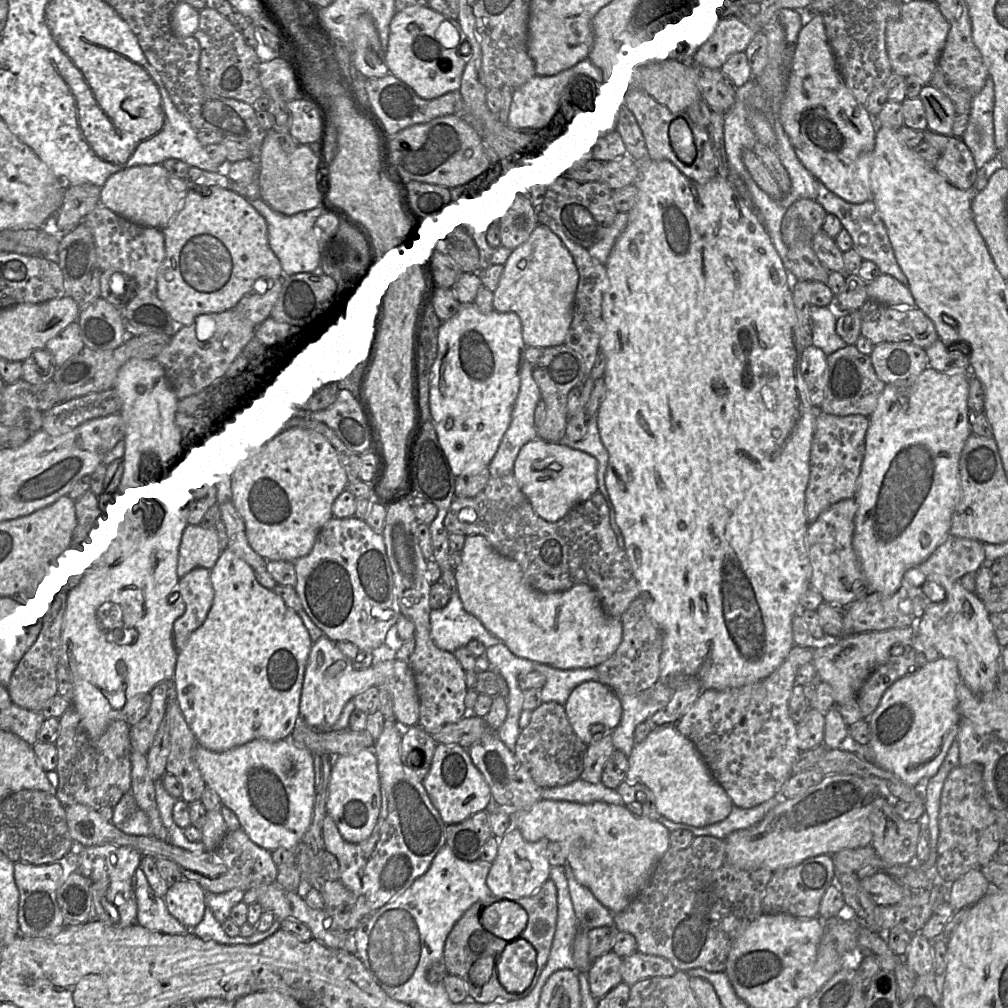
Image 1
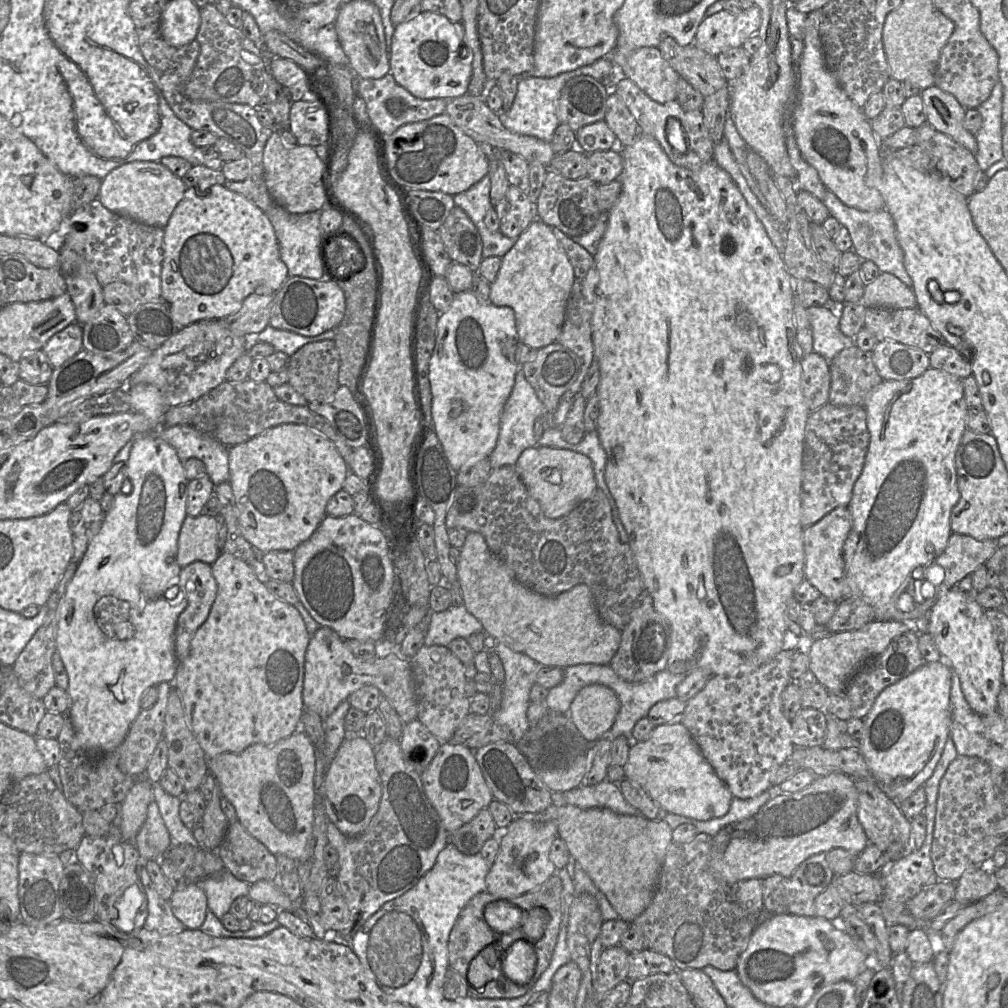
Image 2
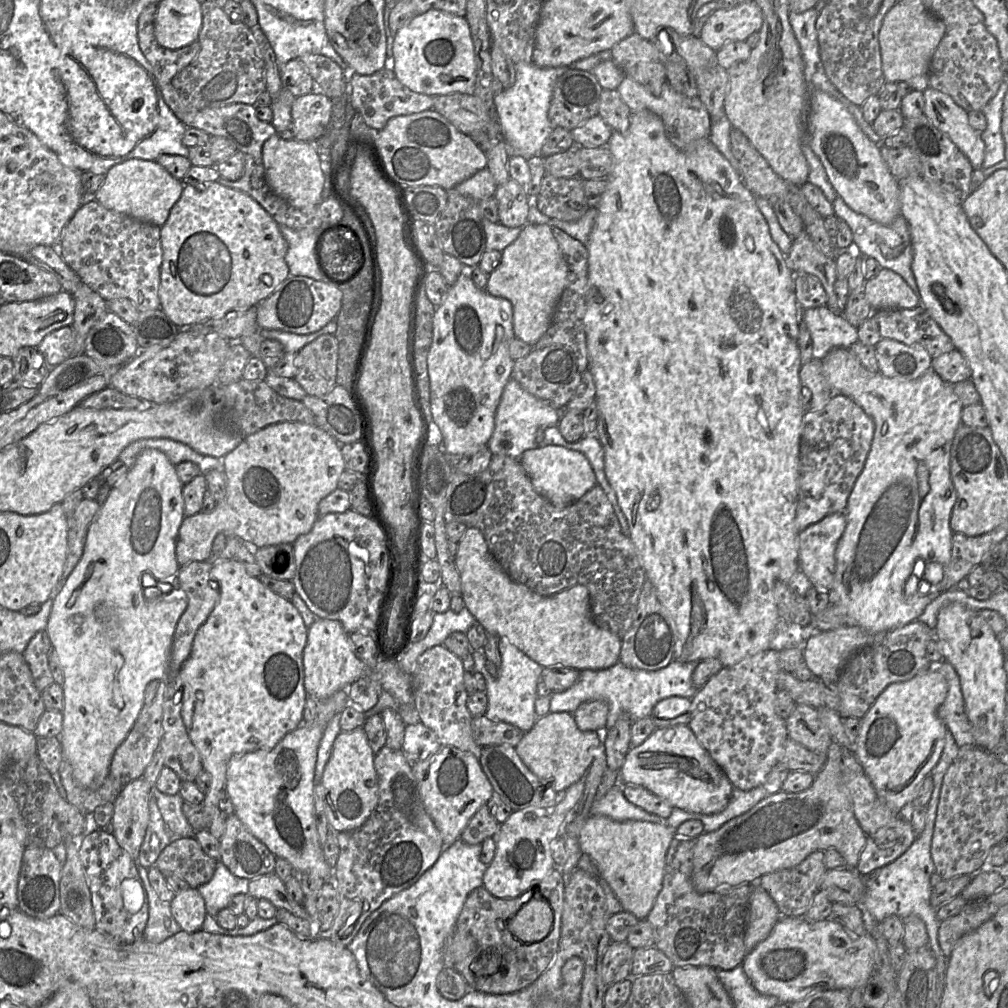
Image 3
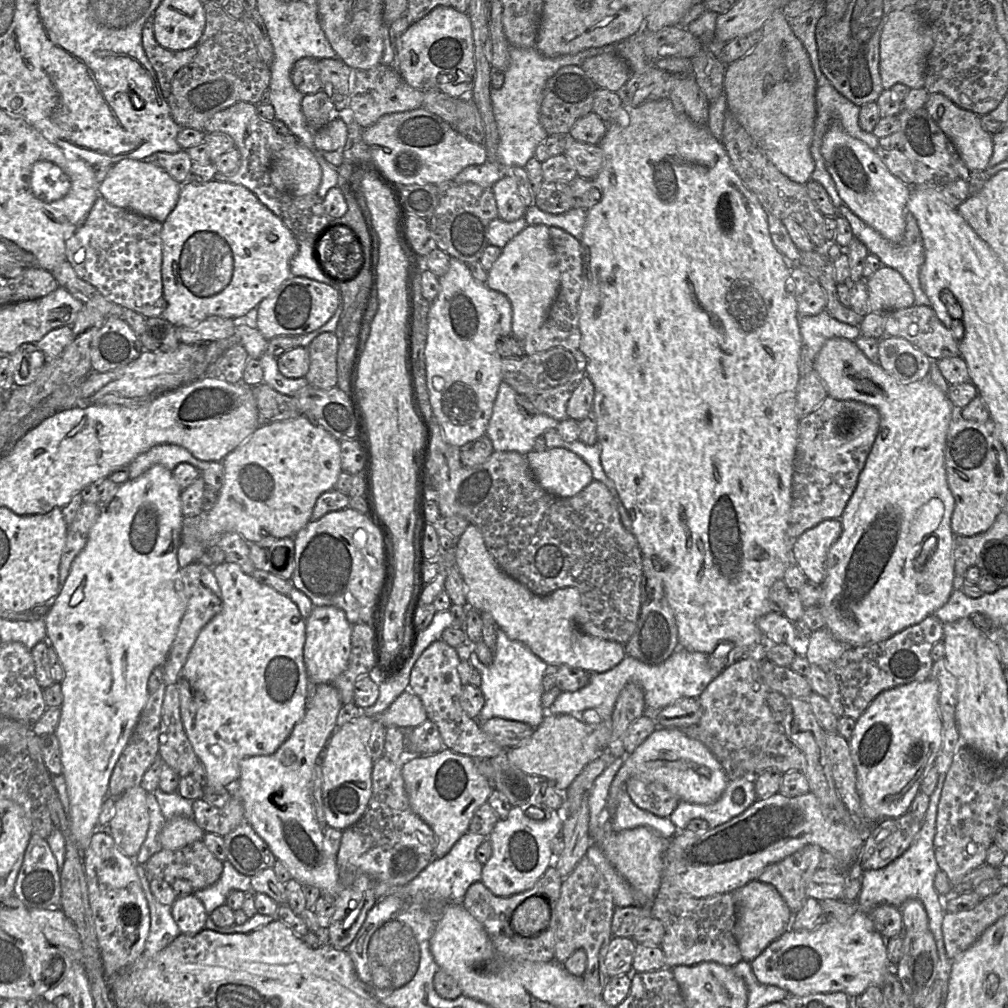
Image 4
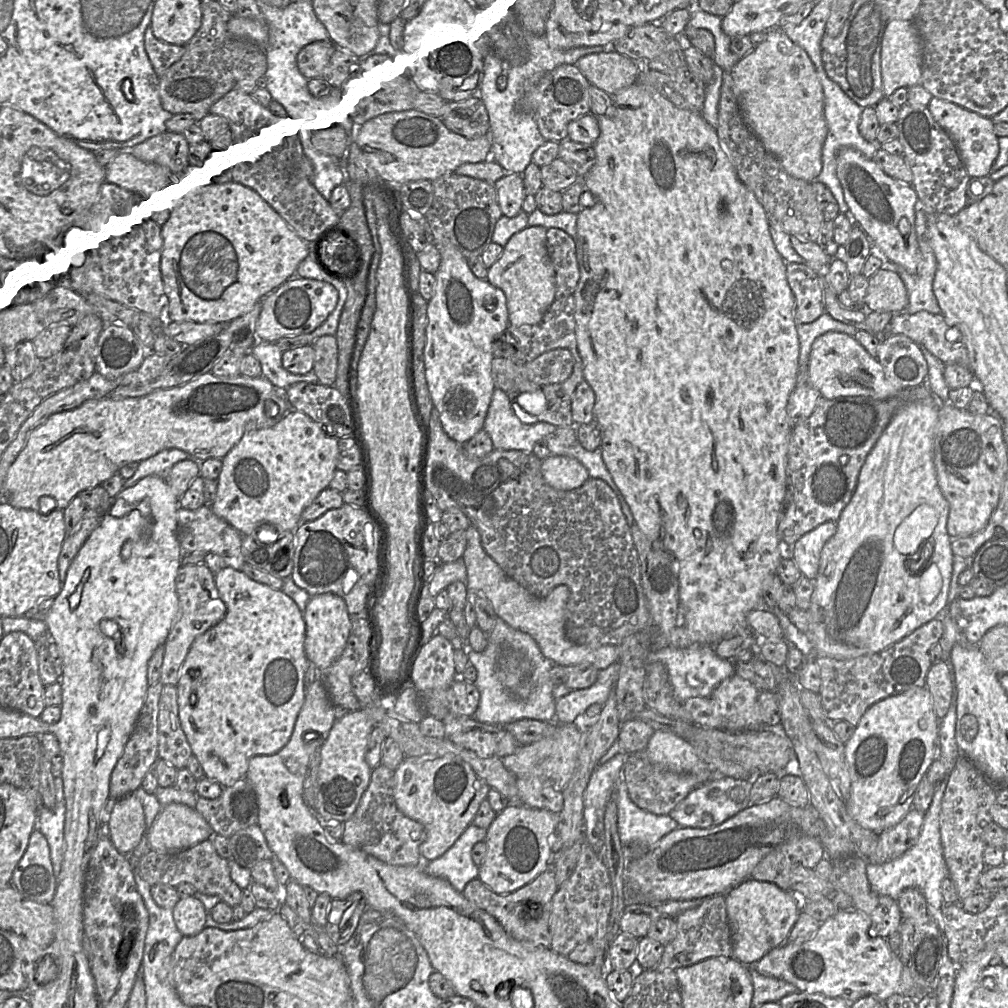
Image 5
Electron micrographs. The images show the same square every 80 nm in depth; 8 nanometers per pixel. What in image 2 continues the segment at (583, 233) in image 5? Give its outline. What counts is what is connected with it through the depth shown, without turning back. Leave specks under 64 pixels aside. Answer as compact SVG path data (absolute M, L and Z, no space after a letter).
M640 133L637 140L630 146L620 149L623 157L623 172L619 180L622 184L621 194L609 211L606 231L598 244L597 253L593 256L595 267L599 273L599 283L596 288L596 302L592 317L592 341L595 360L600 368L600 385L597 396L600 402L600 414L597 420L597 432L607 455L605 481L612 494L619 512L619 518L628 535L637 567L642 577L644 589L653 598L656 611L669 623L671 645L666 670L672 674L689 675L696 669L708 670L711 676L740 674L750 672L772 659L784 649L784 636L787 631L786 607L788 600L794 597L795 588L805 579L804 575L804 528L801 524L803 454L805 449L806 423L811 413L802 391L802 364L797 343L796 325L794 322L795 293L794 281L788 273L782 255L768 237L763 224L746 202L731 176L714 160L694 169L675 165L653 138Z

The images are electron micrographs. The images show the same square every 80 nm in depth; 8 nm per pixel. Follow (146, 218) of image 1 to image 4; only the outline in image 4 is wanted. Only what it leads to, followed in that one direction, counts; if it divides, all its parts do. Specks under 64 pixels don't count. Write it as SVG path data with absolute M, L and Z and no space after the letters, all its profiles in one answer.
M124 159L111 166L105 180L100 183L99 196L110 204L130 210L163 224L175 208L182 184L172 178L163 168L137 159Z

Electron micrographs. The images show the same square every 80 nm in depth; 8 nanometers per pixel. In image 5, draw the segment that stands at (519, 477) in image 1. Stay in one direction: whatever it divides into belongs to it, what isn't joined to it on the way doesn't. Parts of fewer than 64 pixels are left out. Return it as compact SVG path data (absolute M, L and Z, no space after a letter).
M548 456L541 462L541 472L547 484L561 491L577 489L590 478L588 470L569 456Z

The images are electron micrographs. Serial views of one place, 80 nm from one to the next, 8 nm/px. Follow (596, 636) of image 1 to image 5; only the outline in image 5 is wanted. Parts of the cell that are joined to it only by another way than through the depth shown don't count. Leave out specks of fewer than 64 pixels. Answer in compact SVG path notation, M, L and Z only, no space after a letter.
M470 525L466 529L467 544L462 555L466 570L466 587L469 592L482 592L491 602L498 617L510 627L529 634L538 644L542 654L555 664L571 666L589 663L598 670L603 670L619 659L619 646L607 644L597 648L577 645L571 642L565 633L566 605L570 589L558 585L546 597L538 598L510 578L501 567L486 553L478 530Z

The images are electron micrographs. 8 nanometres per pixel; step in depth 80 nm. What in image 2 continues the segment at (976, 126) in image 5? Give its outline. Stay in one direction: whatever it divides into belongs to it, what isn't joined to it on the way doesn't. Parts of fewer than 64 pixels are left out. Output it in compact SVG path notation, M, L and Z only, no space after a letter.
M934 84L922 90L920 95L925 107L926 122L975 156L978 149L975 135L964 128L966 110L955 97Z

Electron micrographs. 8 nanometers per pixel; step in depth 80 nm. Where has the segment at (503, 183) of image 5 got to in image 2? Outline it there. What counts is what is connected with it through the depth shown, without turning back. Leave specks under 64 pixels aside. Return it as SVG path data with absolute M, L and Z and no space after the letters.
M513 185L509 186L495 210L499 218L500 232L509 238L518 238L536 218L535 204L529 200L527 193Z

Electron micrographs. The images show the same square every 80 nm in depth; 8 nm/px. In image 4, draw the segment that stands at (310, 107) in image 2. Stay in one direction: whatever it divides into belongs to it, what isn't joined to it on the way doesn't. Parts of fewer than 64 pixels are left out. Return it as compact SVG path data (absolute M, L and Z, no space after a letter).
M324 91L304 95L301 109L308 127L314 132L317 132L329 121L339 118L333 102Z

